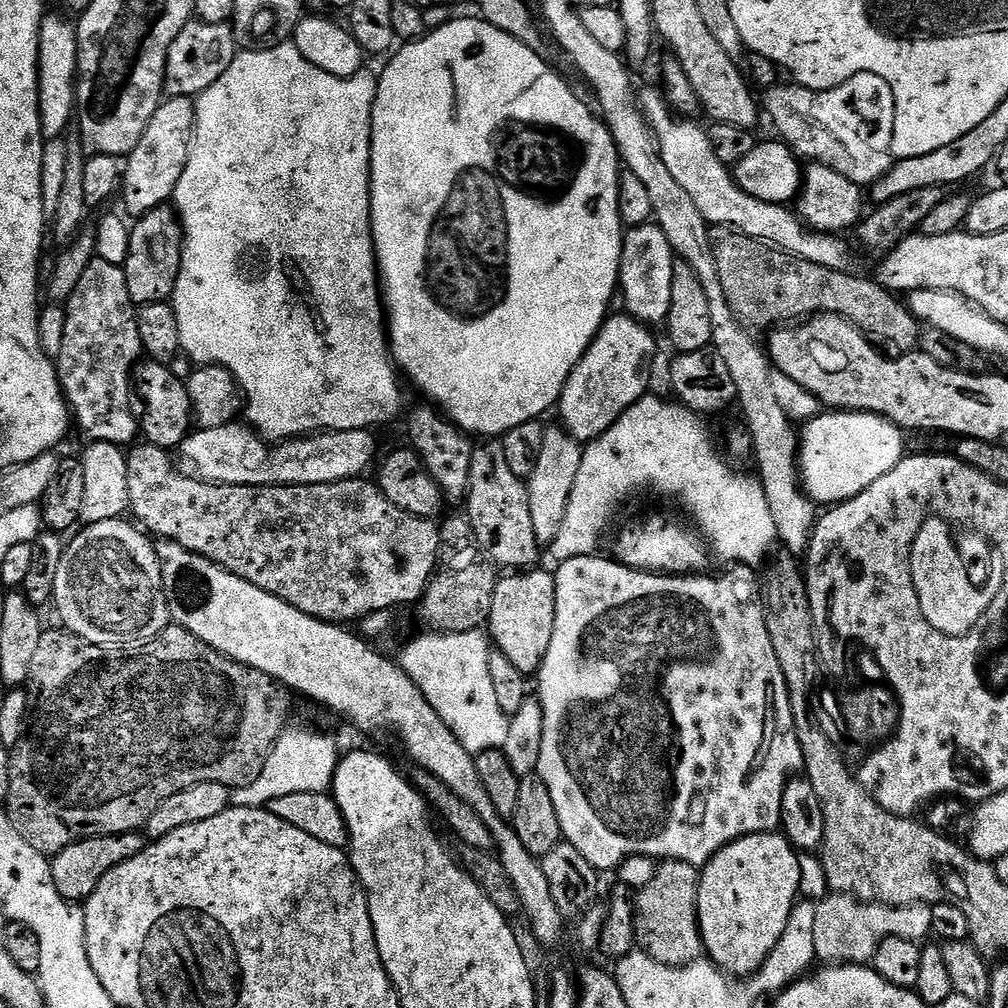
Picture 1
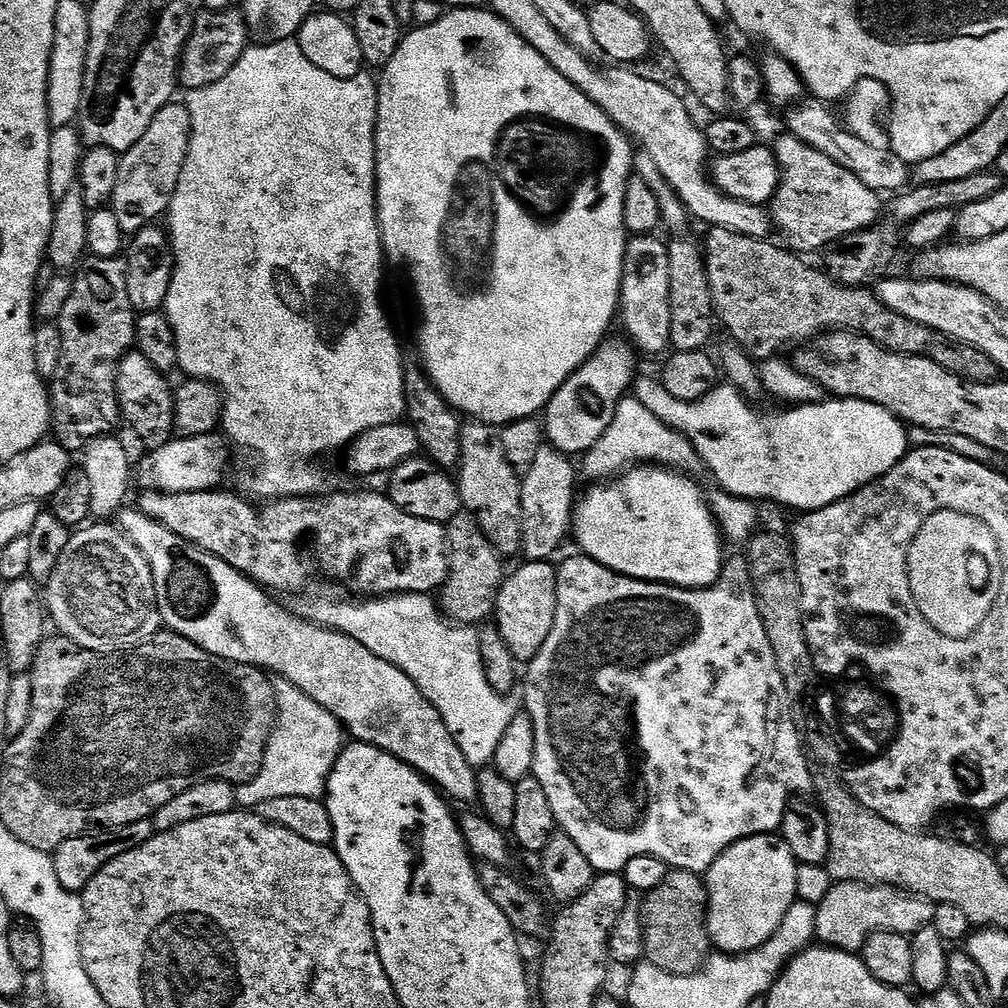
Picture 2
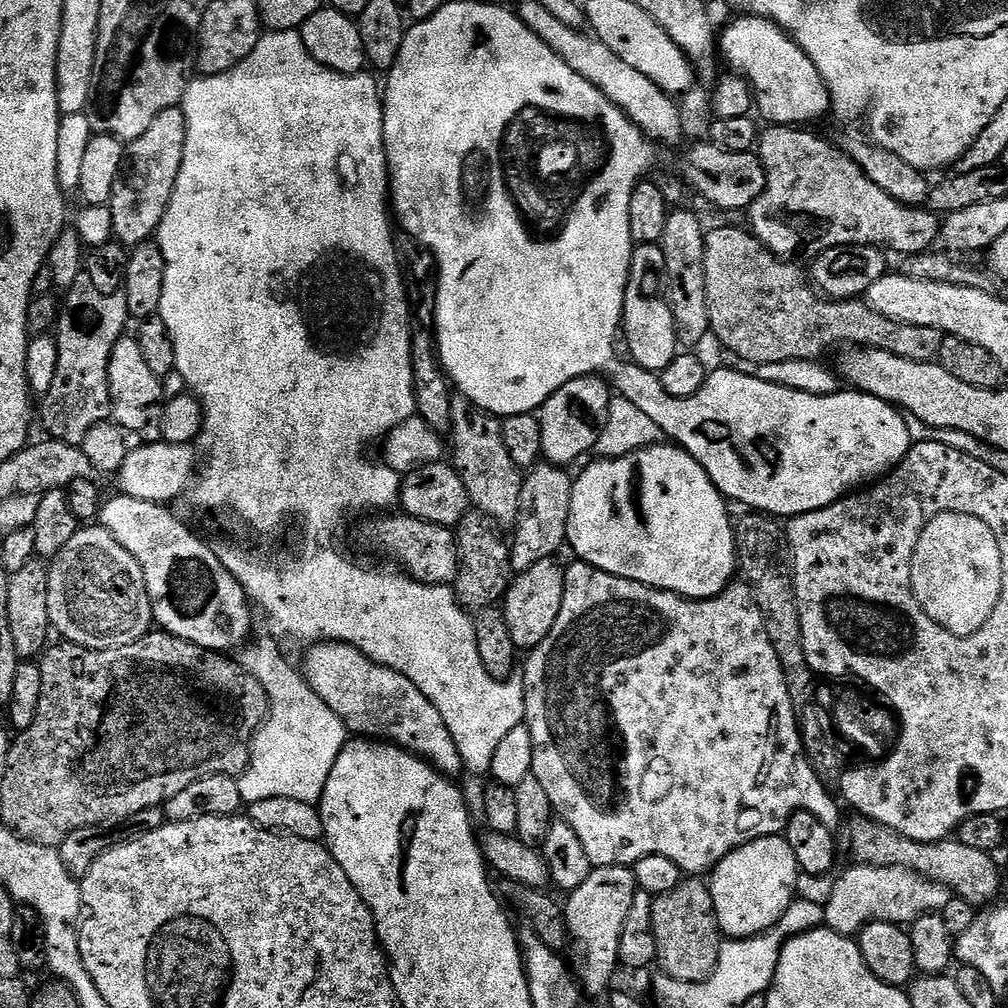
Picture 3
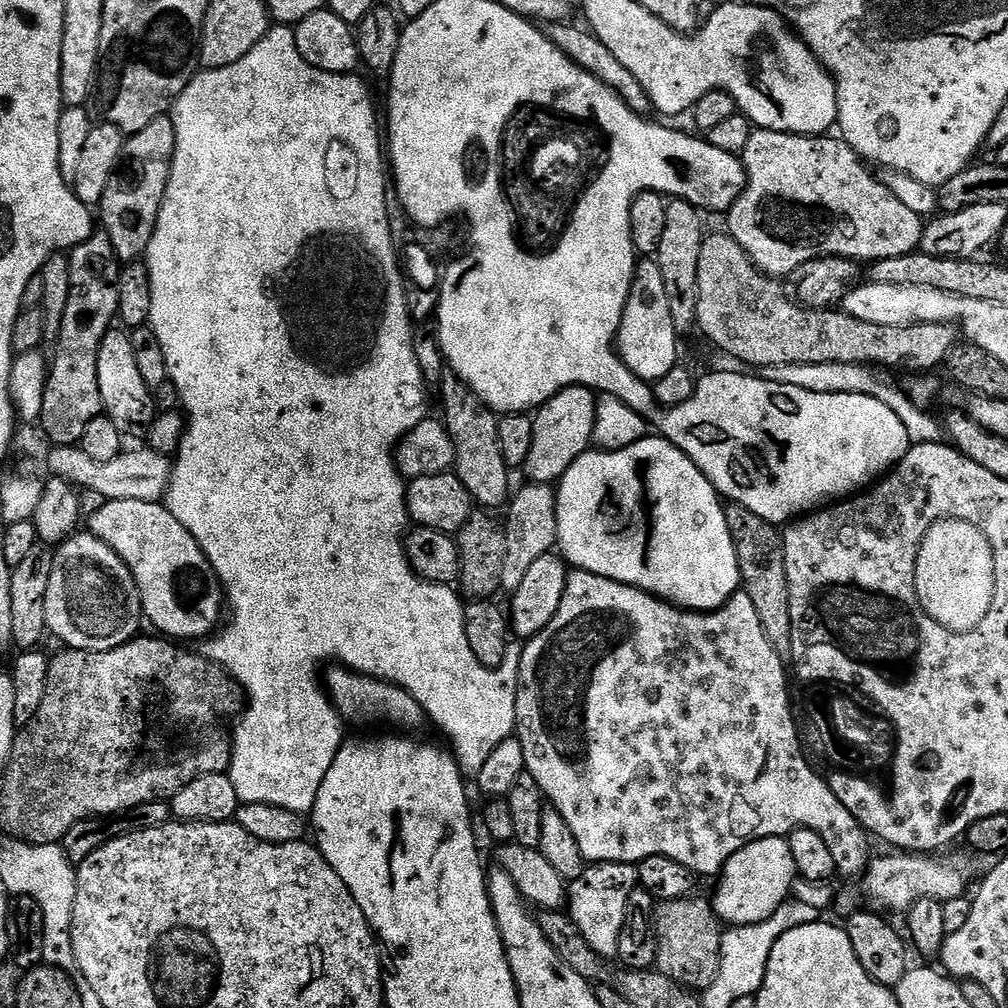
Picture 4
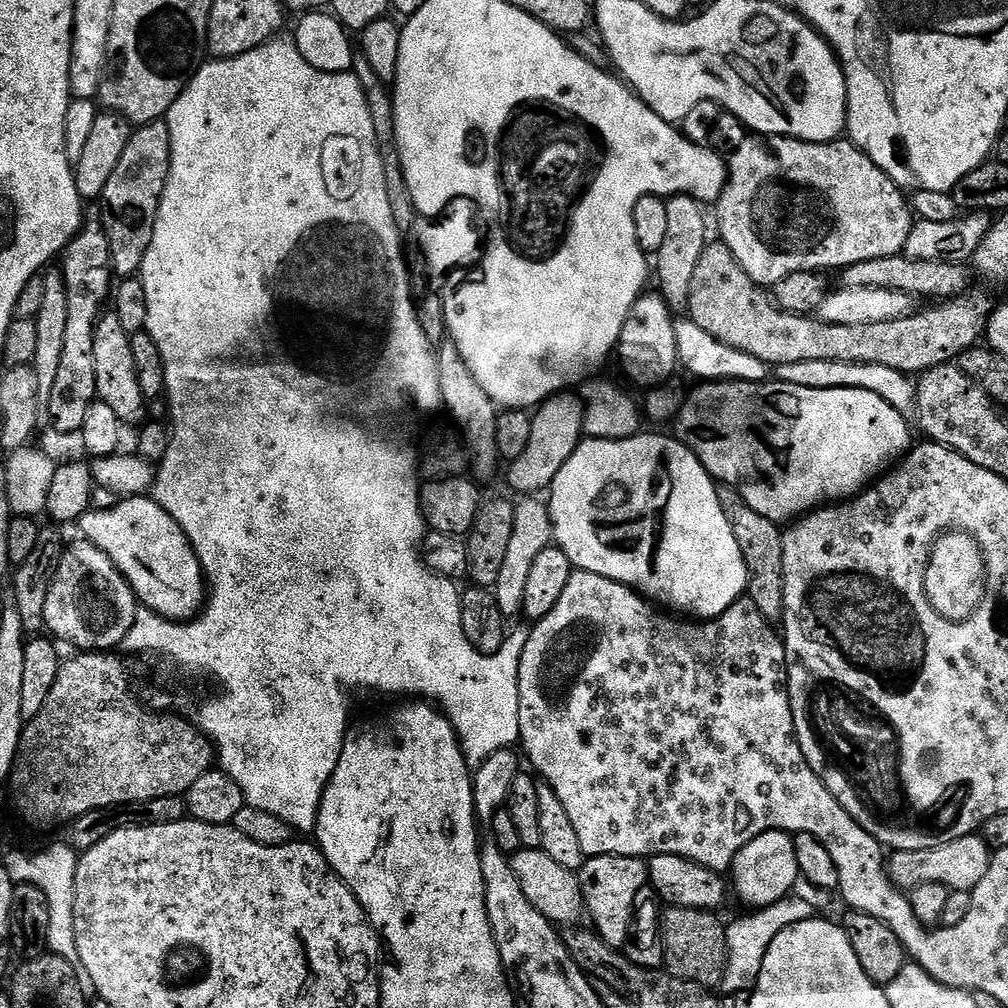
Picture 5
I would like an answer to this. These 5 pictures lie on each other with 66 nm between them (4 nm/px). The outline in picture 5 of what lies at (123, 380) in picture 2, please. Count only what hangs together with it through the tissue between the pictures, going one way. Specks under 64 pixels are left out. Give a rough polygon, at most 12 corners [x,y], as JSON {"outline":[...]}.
{"outline":[[114,314],[94,326],[99,403],[140,426],[146,401],[130,333]]}

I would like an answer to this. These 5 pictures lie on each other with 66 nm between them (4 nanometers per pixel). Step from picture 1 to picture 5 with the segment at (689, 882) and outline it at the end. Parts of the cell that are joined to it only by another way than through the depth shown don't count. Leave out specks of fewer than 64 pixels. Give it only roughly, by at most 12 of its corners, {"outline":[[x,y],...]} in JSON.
{"outline":[[702,908],[663,909],[671,976],[716,990],[728,934]]}

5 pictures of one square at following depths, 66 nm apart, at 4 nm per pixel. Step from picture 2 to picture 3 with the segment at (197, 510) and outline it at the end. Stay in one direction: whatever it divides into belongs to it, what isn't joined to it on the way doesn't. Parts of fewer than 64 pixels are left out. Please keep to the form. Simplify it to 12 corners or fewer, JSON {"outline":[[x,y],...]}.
{"outline":[[413,516],[363,521],[369,546],[420,584],[455,585],[455,531]]}

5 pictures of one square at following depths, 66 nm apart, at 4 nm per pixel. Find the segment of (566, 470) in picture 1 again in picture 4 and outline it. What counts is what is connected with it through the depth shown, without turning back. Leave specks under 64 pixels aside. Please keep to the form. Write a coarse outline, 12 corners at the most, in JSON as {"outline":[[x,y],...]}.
{"outline":[[552,484],[507,505],[501,589],[511,594],[557,547]]}

